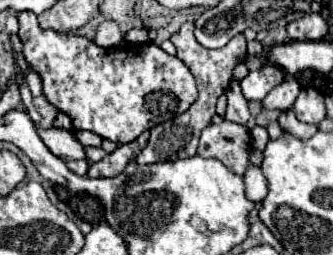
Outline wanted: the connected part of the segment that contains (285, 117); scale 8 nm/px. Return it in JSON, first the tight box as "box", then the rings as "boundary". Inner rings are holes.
{"box":[279,110,317,140],"boundary":[[[293,110],[281,112],[281,116],[279,116],[279,126],[281,126],[283,132],[287,132],[287,134],[291,134],[291,136],[297,136],[297,138],[301,138],[301,140],[311,138],[311,136],[317,132],[317,126],[299,122]]]}

